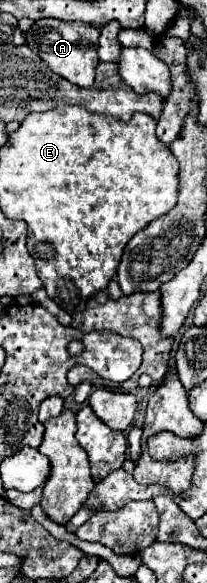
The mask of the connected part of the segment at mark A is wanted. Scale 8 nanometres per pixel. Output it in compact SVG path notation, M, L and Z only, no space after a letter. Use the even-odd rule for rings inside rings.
M42 18L32 24L32 28L24 34L26 46L36 52L50 70L68 82L88 88L94 82L94 70L98 66L98 28L84 22L64 22L56 18Z

